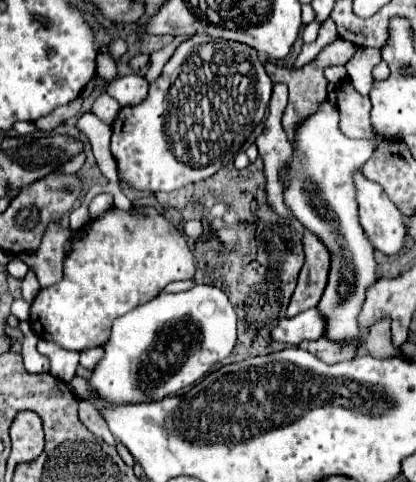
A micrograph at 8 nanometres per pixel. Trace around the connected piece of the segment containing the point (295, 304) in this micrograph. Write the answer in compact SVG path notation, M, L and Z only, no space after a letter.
M310 231L304 233L304 253L306 253L306 263L300 271L296 291L286 309L286 317L294 317L296 313L302 313L304 309L316 307L326 287L328 269L330 269L330 253L320 243L320 239L314 237Z

